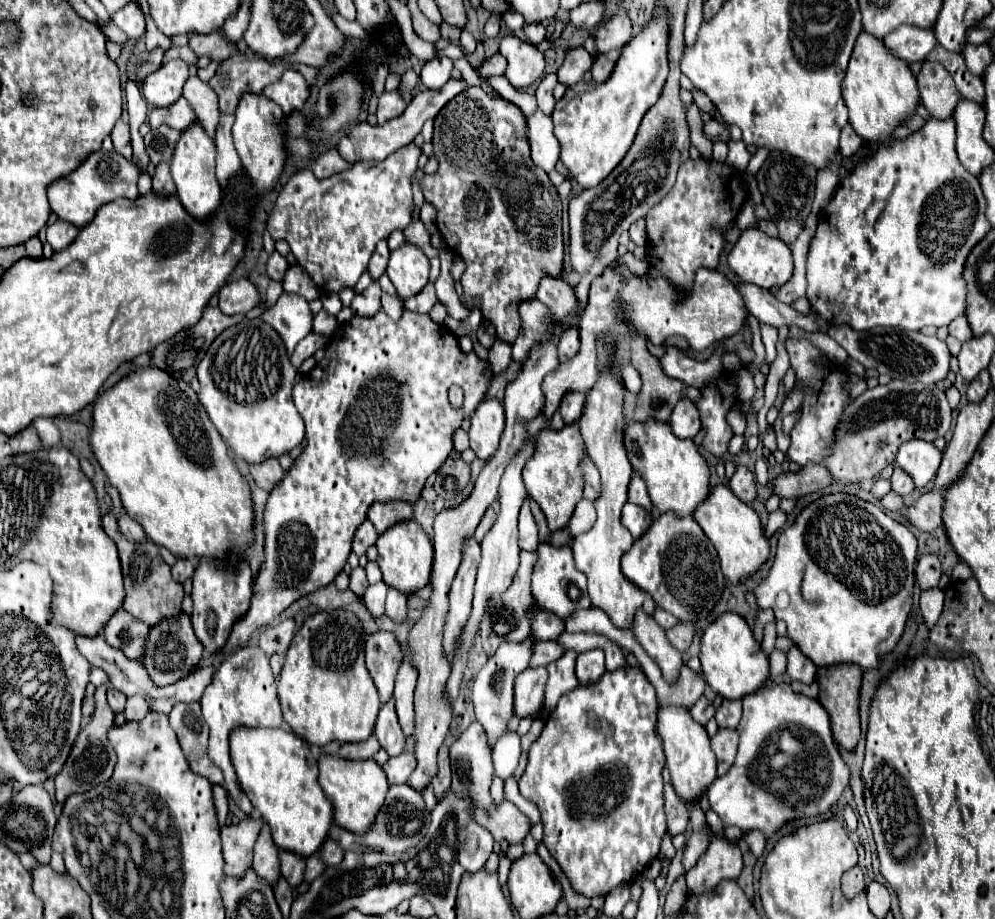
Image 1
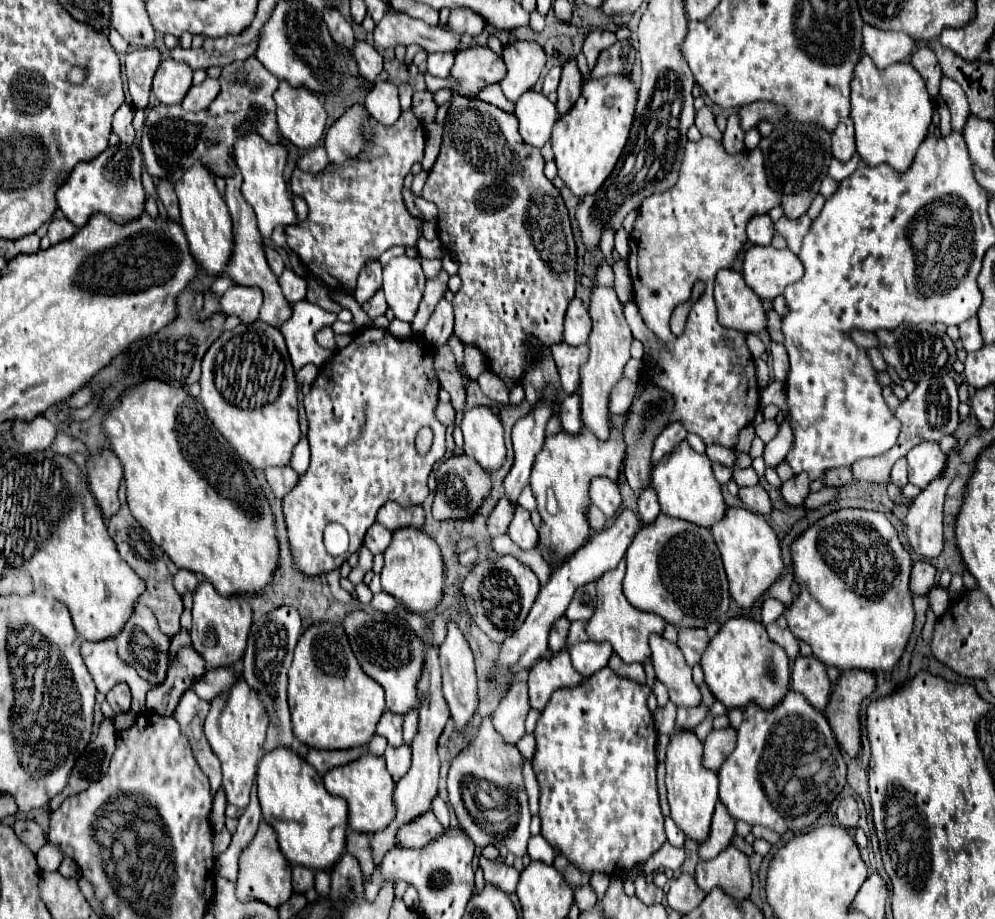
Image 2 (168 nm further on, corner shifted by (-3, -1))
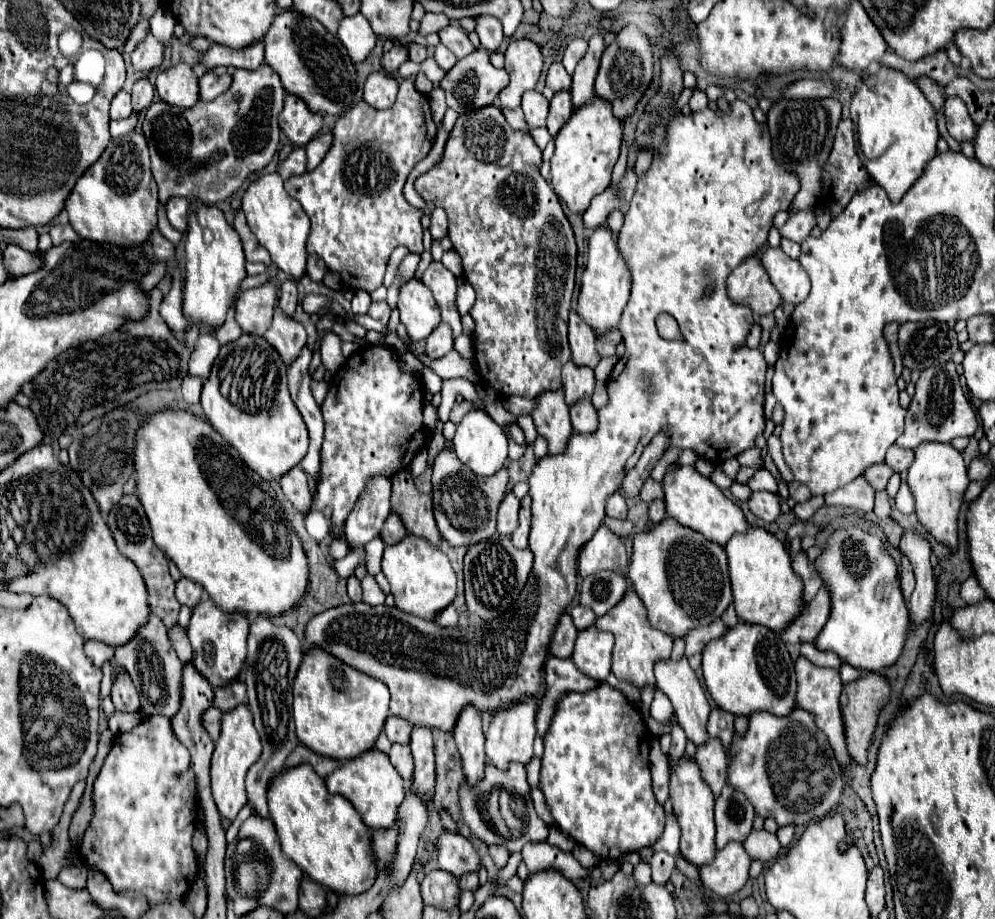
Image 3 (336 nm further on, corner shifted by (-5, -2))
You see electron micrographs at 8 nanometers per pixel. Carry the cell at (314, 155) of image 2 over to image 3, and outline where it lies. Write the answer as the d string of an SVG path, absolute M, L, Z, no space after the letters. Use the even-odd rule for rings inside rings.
M293 149L285 161L279 161L277 173L281 179L289 179L293 175L303 175L305 173L305 149Z

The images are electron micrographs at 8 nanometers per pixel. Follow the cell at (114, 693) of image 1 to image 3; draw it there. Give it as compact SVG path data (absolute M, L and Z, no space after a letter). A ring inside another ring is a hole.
M117 673L111 697L113 697L115 709L139 711L139 693L137 693L133 681L129 679L129 675L125 675L125 673Z

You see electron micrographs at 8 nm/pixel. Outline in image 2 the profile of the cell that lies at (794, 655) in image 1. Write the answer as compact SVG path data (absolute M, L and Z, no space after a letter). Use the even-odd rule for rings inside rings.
M797 656L793 664L791 682L795 692L803 694L817 710L825 710L831 692L831 682L827 678L825 666L817 658Z

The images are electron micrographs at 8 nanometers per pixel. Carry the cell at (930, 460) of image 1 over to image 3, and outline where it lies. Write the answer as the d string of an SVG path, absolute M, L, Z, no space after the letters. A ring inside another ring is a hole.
M923 443L915 449L915 461L907 473L907 485L915 499L915 515L923 533L949 547L951 553L959 547L959 529L957 515L963 503L965 489L969 485L967 467L957 449L949 443Z

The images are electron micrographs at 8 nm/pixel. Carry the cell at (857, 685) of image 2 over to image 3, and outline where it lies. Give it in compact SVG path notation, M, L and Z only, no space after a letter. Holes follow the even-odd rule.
M869 673L863 675L861 679L847 683L843 687L841 693L841 709L843 709L843 719L845 719L845 735L847 735L847 747L849 747L849 755L855 763L865 765L867 763L867 749L871 745L873 739L873 731L877 727L877 717L879 711L889 703L889 683L877 675L877 673Z

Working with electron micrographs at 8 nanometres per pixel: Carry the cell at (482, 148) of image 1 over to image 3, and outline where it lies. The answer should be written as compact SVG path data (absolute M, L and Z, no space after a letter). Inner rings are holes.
M489 105L489 107L477 109L477 111L469 111L457 119L457 123L447 139L443 159L435 167L431 167L427 173L417 177L417 181L415 181L415 191L423 197L423 201L433 201L437 207L445 209L445 213L449 217L449 237L453 241L455 251L463 259L465 279L475 289L475 303L473 303L469 315L475 321L473 341L475 341L475 365L477 365L479 377L483 379L483 383L487 383L491 389L495 389L501 395L507 395L507 397L521 395L521 397L529 397L529 399L535 399L545 391L561 389L561 367L571 359L571 349L569 349L569 341L567 341L567 315L569 315L569 307L571 307L571 297L573 297L573 287L575 287L575 267L577 267L575 265L577 245L575 245L571 225L569 225L567 217L563 215L563 207L561 207L557 195L553 195L553 189L541 177L539 165L541 165L541 149L535 145L533 137L527 131L513 129L507 123L507 119L503 117L501 109L495 105Z

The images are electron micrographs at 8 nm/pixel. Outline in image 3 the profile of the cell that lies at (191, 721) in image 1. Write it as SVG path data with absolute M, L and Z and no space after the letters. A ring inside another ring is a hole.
M211 707L211 709L205 711L205 715L203 715L203 725L205 725L205 729L207 729L207 733L209 733L209 737L211 737L213 741L217 741L217 737L219 737L221 717L223 717L223 711L217 709L217 707Z

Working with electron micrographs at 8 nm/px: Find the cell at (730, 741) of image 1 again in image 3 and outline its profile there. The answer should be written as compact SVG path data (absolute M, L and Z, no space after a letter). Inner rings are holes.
M709 739L697 749L695 761L701 769L701 779L711 787L713 795L721 793L727 781L727 757L719 739Z

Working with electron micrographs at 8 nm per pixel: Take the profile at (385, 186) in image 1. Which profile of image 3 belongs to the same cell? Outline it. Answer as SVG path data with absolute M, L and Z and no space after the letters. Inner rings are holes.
M407 77L399 83L399 93L393 107L377 111L365 101L359 101L345 115L341 115L333 127L331 149L327 151L321 165L311 173L289 177L285 181L283 187L287 195L299 201L311 219L309 253L317 253L327 263L329 271L339 273L345 287L365 291L377 289L385 277L389 257L397 247L407 247L417 255L423 253L421 217L425 211L407 203L403 197L403 185L413 165L427 157L435 141L435 133L437 127L431 119L429 99L415 89L413 77Z

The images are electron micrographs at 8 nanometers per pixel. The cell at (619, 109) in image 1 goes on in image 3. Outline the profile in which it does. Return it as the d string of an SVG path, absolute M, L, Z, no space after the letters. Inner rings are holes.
M601 97L593 103L579 107L565 127L555 137L555 153L551 157L551 187L559 201L573 213L585 213L591 199L607 189L611 181L613 165L619 157L619 147L623 139L621 121L613 115L611 105Z

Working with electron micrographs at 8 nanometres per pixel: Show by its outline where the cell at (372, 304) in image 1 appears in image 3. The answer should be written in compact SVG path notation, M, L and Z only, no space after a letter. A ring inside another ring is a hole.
M377 301L377 303L373 303L371 309L369 309L369 315L375 317L375 319L379 319L379 321L385 323L385 325L389 323L389 313L391 313L391 309L389 309L387 301Z

